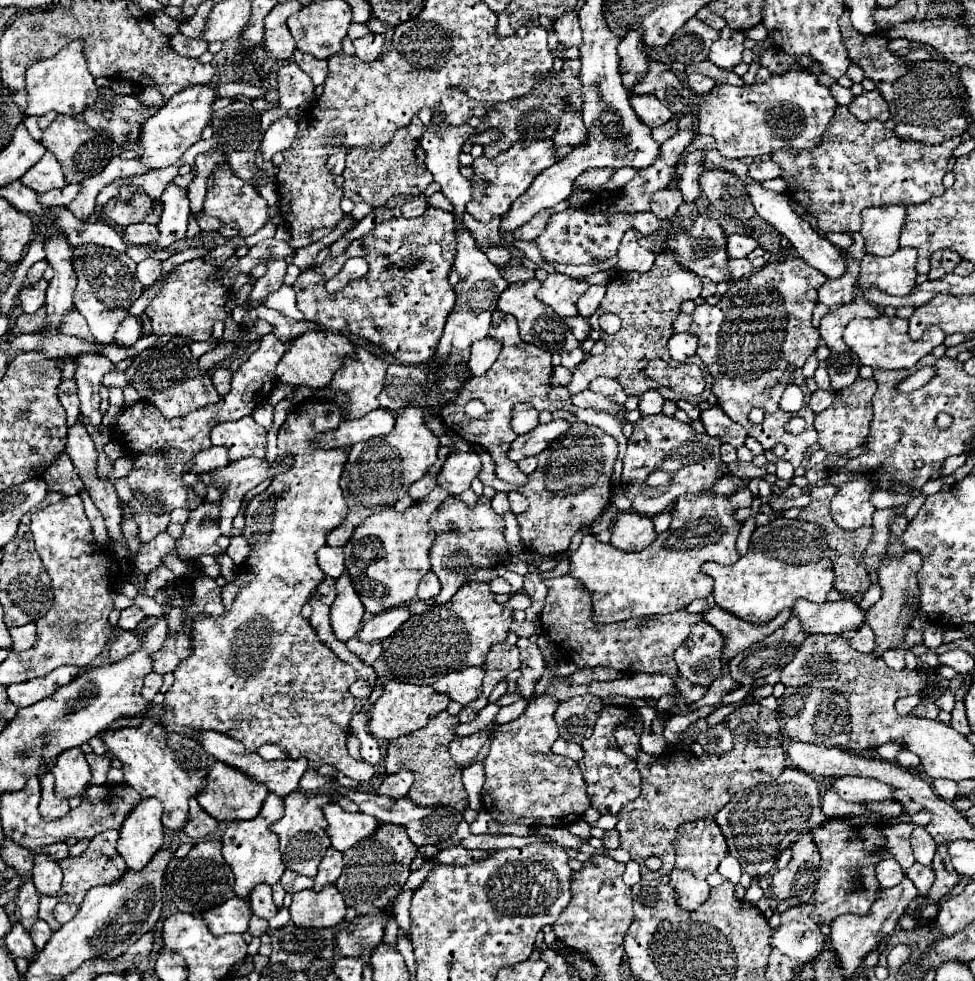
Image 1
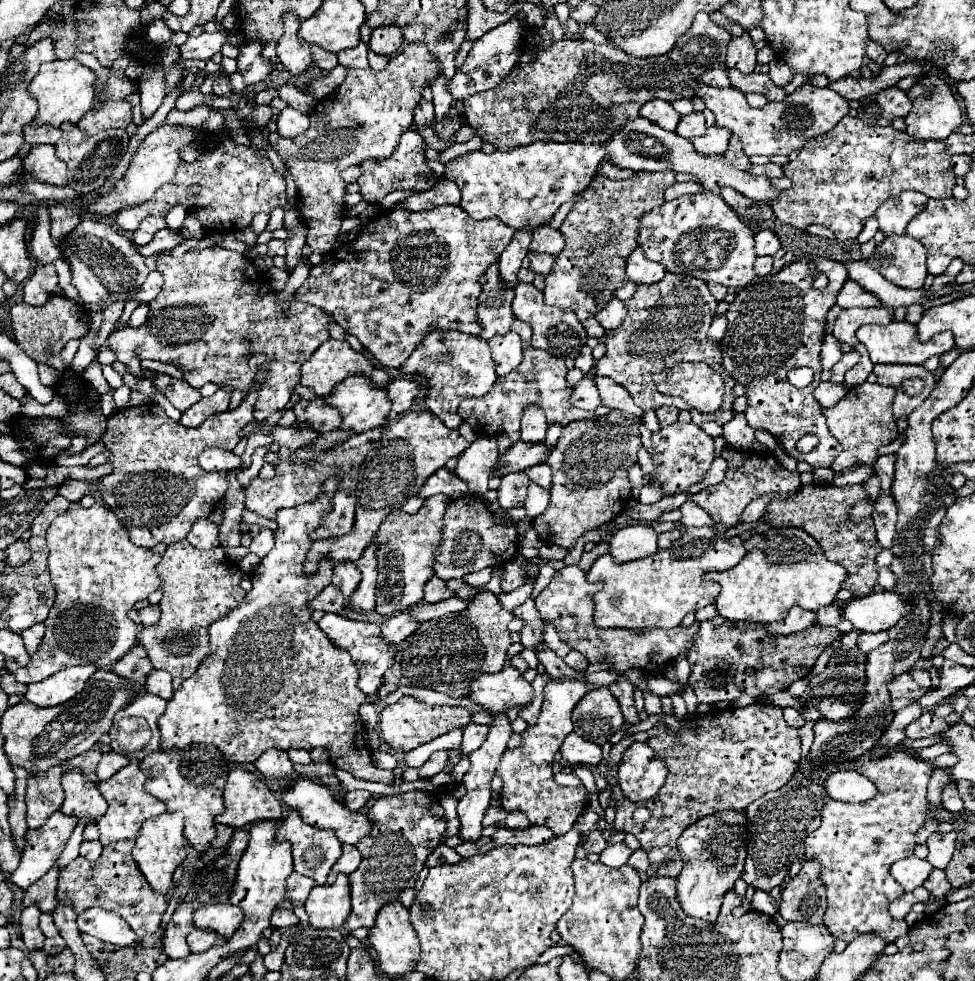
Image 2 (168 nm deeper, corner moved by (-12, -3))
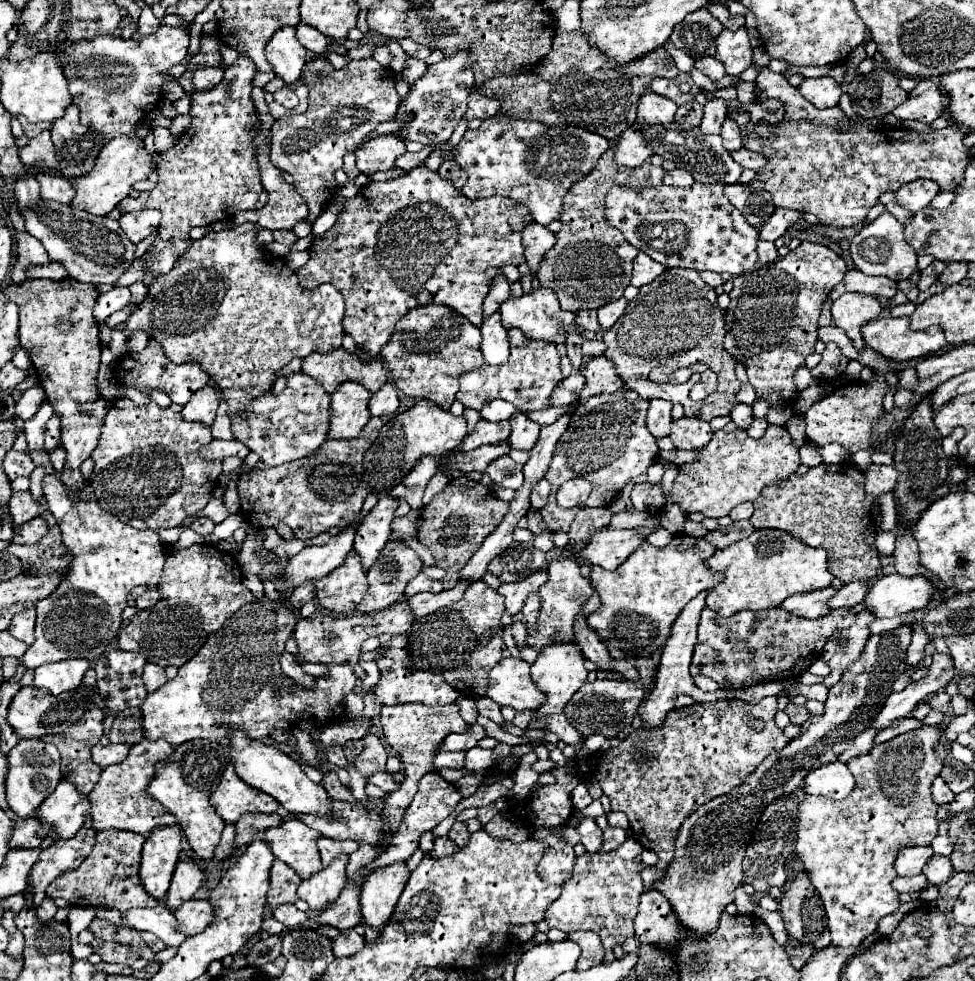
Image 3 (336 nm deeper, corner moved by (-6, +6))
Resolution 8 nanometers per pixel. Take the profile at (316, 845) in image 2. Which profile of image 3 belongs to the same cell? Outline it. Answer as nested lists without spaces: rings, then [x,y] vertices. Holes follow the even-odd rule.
[[[289,815],[281,825],[265,831],[273,855],[293,867],[301,879],[309,879],[323,869],[317,849],[319,837],[319,831],[307,827],[295,815]]]

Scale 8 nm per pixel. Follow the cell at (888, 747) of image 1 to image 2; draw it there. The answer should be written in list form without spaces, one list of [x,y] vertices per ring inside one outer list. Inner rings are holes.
[[[941,742],[941,744],[935,744],[935,746],[929,746],[929,748],[919,750],[919,752],[917,752],[917,758],[921,758],[921,760],[935,760],[937,756],[949,754],[949,752],[951,752],[951,746]]]

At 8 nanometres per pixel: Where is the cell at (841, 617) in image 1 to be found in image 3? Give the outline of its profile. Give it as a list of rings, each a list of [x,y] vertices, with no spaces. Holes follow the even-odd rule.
[[[885,575],[879,577],[865,595],[865,609],[875,617],[901,617],[925,607],[933,595],[933,583],[925,577]]]

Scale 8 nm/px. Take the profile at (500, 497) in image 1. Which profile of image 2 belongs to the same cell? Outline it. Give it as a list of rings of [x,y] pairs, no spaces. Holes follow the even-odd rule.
[[[515,472],[515,474],[503,476],[501,486],[497,490],[499,506],[501,508],[519,508],[519,506],[523,506],[525,498],[527,498],[527,486],[529,484],[531,484],[531,480],[527,478],[525,472]]]

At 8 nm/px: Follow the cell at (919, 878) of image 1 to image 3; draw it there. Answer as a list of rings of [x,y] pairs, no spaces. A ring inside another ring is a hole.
[[[931,857],[929,863],[923,867],[923,875],[931,885],[941,885],[953,875],[953,867],[947,857]]]

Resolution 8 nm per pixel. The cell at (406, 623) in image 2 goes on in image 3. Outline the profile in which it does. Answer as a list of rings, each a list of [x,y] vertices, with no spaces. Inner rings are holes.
[[[461,583],[461,587],[453,587],[453,589],[441,591],[441,593],[419,593],[419,595],[409,597],[407,603],[409,603],[411,611],[415,613],[413,617],[421,619],[421,617],[425,617],[425,615],[449,605],[449,603],[459,601],[463,597],[465,589],[467,589],[467,583]]]

